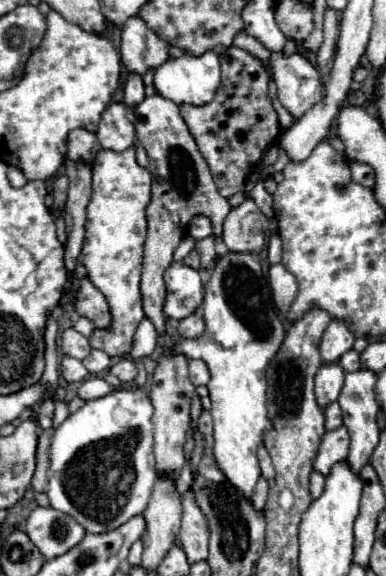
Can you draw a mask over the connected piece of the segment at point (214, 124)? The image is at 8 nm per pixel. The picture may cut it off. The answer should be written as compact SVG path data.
M230 46L220 54L220 64L222 88L216 92L214 100L204 106L182 104L180 114L212 172L218 192L224 198L230 198L232 194L242 192L246 176L258 166L264 148L278 140L280 122L268 96L268 72L258 58L242 48Z

